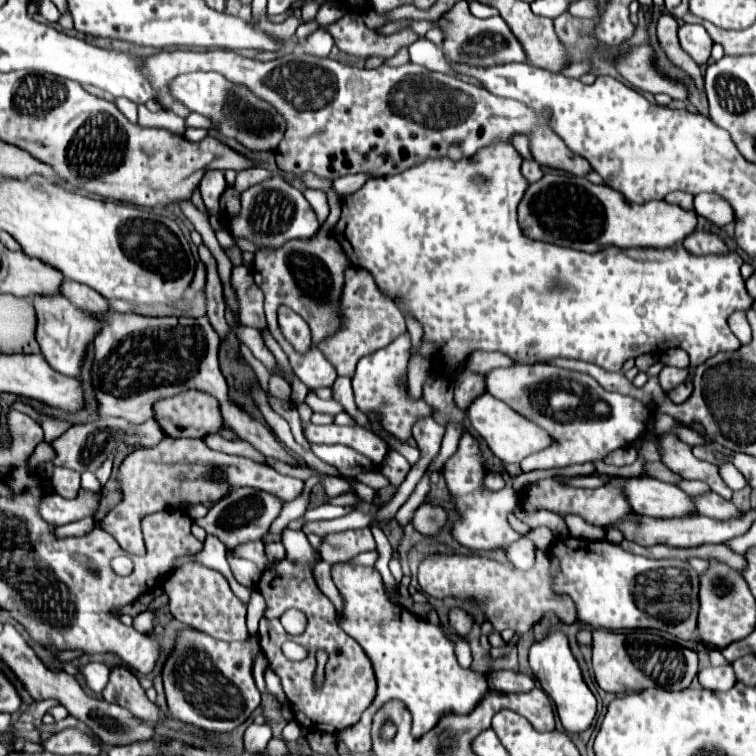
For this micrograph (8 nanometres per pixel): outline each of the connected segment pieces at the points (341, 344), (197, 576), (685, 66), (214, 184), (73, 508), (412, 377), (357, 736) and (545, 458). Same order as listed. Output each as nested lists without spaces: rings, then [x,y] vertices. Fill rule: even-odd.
[[[348,267],[348,271],[344,271],[340,315],[342,321],[338,331],[320,341],[320,351],[336,367],[338,376],[352,378],[360,358],[370,354],[370,351],[386,347],[392,339],[396,339],[396,335],[406,331],[402,311],[394,305],[394,301],[378,291],[372,275],[360,267]]]
[[[196,561],[184,563],[164,581],[164,591],[170,597],[170,613],[174,619],[188,627],[196,627],[222,641],[244,641],[248,637],[246,629],[246,607],[236,599],[226,577],[210,567]]]
[[[660,17],[658,19],[658,25],[656,25],[656,37],[658,37],[658,43],[662,47],[662,51],[666,53],[666,57],[676,65],[680,67],[684,73],[688,73],[688,77],[692,79],[694,87],[698,91],[704,89],[704,79],[702,79],[702,71],[700,67],[680,49],[678,45],[678,23],[674,17]]]
[[[210,169],[204,173],[204,177],[200,181],[200,191],[202,191],[204,205],[210,213],[218,213],[218,201],[220,201],[220,195],[224,193],[224,189],[226,189],[226,181],[224,181],[222,171]]]
[[[80,489],[78,497],[64,499],[58,493],[48,493],[40,503],[40,515],[52,525],[66,525],[84,517],[94,517],[102,503],[102,495]]]
[[[418,353],[412,355],[410,365],[408,365],[408,387],[410,387],[410,397],[418,399],[422,397],[422,385],[428,377],[428,359]]]
[[[346,563],[332,565],[332,581],[344,599],[344,607],[338,615],[338,625],[354,637],[364,653],[372,661],[372,669],[378,683],[378,693],[372,705],[362,713],[360,721],[338,733],[350,753],[370,751],[370,723],[372,715],[390,699],[400,699],[412,711],[412,737],[420,739],[430,731],[438,719],[446,713],[468,713],[474,703],[486,693],[486,675],[462,669],[456,661],[452,645],[446,641],[440,627],[426,619],[420,619],[404,607],[390,601],[384,589],[384,581],[374,567]]]
[[[546,363],[494,369],[486,375],[486,389],[490,395],[504,401],[526,419],[532,419],[536,425],[544,427],[556,439],[552,447],[530,455],[520,463],[524,473],[534,469],[554,469],[574,463],[602,461],[608,453],[628,447],[632,441],[636,441],[652,415],[652,409],[638,399],[606,391],[586,373],[568,371]]]

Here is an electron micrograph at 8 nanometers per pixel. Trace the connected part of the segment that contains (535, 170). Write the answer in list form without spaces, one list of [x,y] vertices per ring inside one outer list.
[[[524,159],[524,161],[522,161],[522,175],[528,179],[528,183],[534,183],[534,181],[540,179],[540,175],[544,175],[544,173],[542,173],[542,169],[540,169],[540,165],[538,165],[536,161]]]

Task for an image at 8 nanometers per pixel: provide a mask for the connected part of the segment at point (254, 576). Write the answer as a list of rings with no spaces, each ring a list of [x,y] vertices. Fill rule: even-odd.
[[[228,549],[226,559],[228,559],[230,569],[232,569],[232,573],[234,573],[234,577],[236,577],[238,583],[248,585],[248,587],[252,587],[252,585],[258,583],[258,579],[260,579],[260,571],[258,571],[258,567],[256,567],[252,561],[236,557],[236,555],[232,553],[232,549]]]

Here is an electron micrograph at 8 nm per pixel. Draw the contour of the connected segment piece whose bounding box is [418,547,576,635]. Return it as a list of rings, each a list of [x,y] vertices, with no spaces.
[[[544,547],[536,549],[536,567],[528,573],[524,571],[501,571],[501,563],[478,555],[462,557],[462,555],[446,555],[428,557],[418,569],[418,582],[424,593],[434,599],[446,597],[466,597],[480,603],[496,633],[502,629],[532,629],[544,613],[554,613],[562,623],[576,623],[576,607],[568,595],[558,595],[552,591],[552,575],[550,575],[550,559]]]

